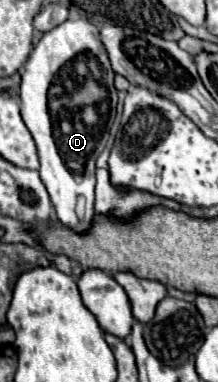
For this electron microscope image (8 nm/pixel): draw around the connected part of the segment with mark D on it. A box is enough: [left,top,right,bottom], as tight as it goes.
[20,18,118,234]

